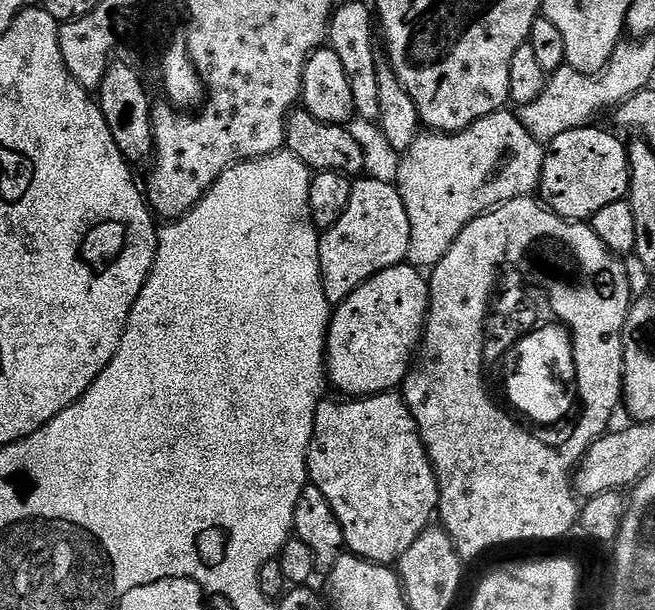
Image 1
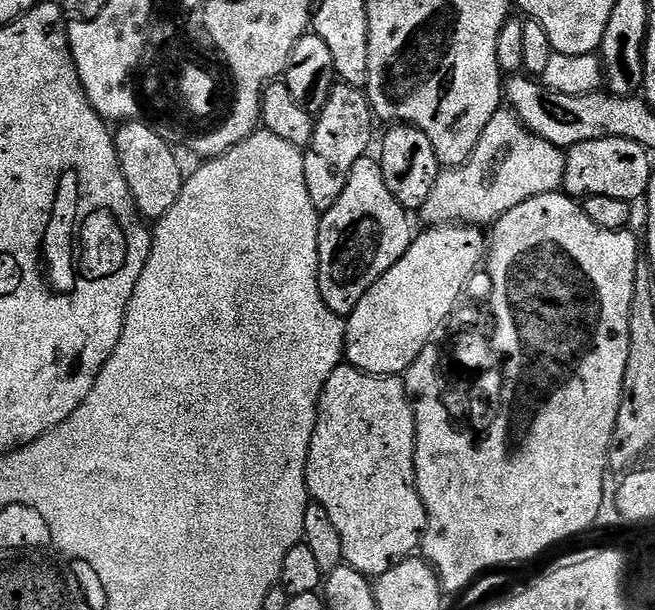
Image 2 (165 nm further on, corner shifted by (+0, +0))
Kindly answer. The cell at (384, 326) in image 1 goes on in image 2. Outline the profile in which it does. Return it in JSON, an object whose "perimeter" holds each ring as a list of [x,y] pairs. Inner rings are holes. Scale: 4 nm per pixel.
{"perimeter":[[[445,224],[432,226],[413,239],[406,254],[374,286],[362,294],[362,302],[354,306],[354,310],[346,317],[344,325],[344,355],[347,363],[375,376],[403,377],[404,371],[422,354],[424,347],[433,343],[436,331],[448,320],[448,315],[456,308],[460,300],[460,291],[464,283],[476,272],[476,267],[486,260],[486,236],[479,227],[466,224]]]}

